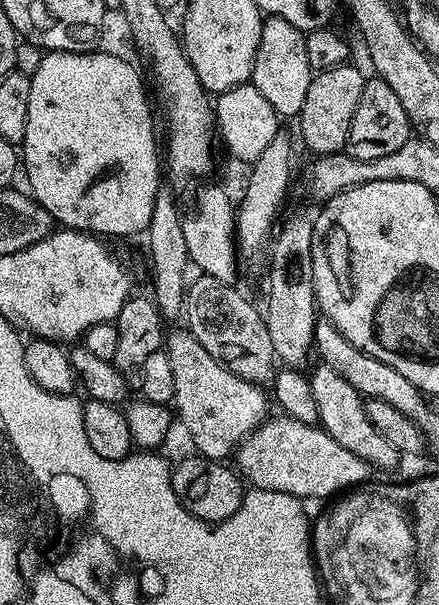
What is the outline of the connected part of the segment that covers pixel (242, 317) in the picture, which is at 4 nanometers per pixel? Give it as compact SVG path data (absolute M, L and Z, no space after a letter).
M199 274L188 285L185 299L186 329L198 340L201 348L213 356L229 372L241 380L249 380L255 386L266 387L277 373L277 359L273 352L273 340L269 340L267 319L238 290L238 285L213 280L213 276Z

